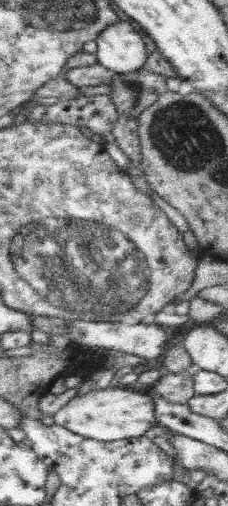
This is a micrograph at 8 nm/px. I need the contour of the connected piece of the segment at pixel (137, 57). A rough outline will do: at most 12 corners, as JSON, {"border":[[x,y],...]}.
{"border":[[121,21],[95,41],[97,62],[126,74],[146,64],[146,44]]}

